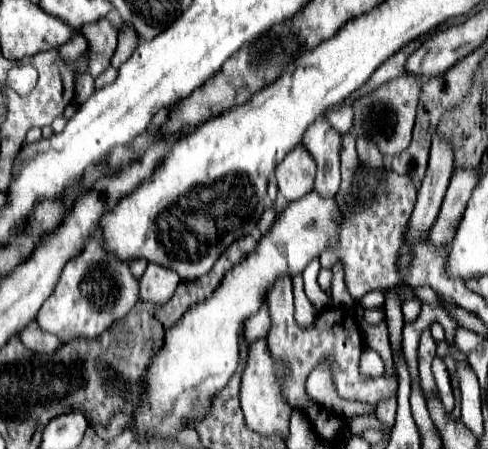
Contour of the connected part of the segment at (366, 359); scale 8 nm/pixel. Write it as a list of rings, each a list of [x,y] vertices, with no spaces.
[[[363,351],[361,355],[361,363],[359,363],[359,371],[365,379],[373,379],[373,377],[383,377],[385,373],[385,363],[379,357],[379,353],[375,351]]]

